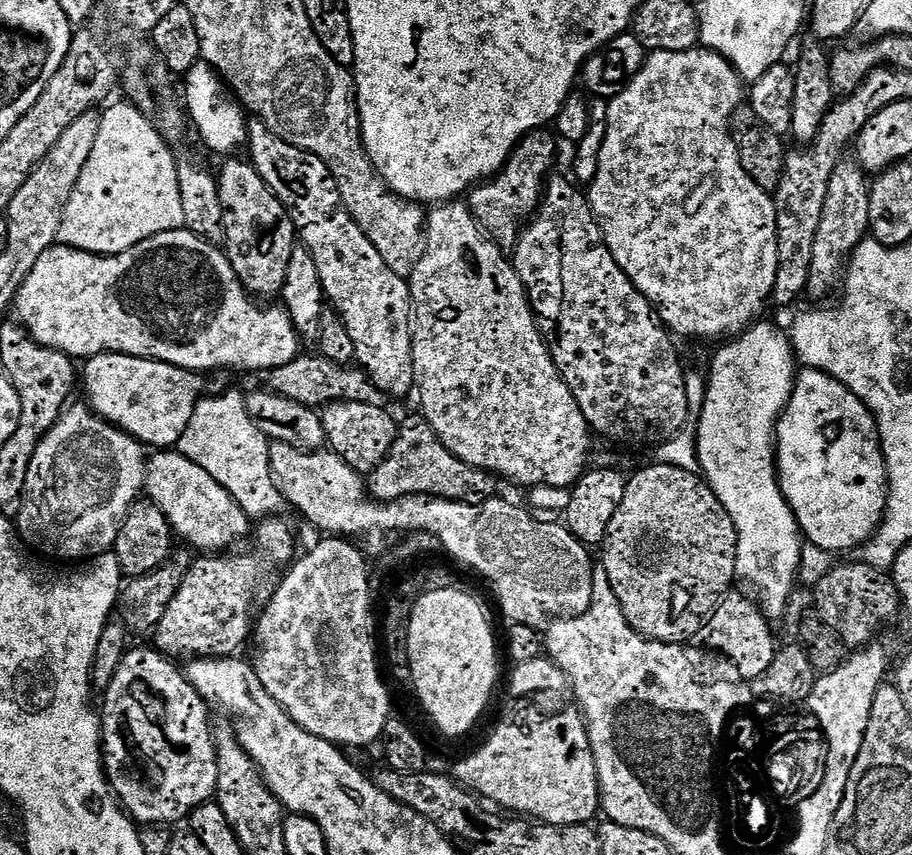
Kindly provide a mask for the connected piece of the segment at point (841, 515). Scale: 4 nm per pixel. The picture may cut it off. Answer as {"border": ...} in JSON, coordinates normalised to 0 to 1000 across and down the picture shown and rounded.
{"border":[[[882,433],[876,436],[875,443],[868,455],[868,464],[864,468],[864,476],[860,478],[857,488],[857,510],[860,505],[860,525],[853,529],[853,547],[857,553],[857,572],[860,584],[863,586],[867,602],[872,604],[880,630],[891,636],[895,641],[900,641],[904,646],[930,646],[933,641],[942,642],[948,634],[959,627],[970,607],[969,593],[974,589],[974,561],[976,553],[971,546],[970,533],[966,529],[966,518],[962,511],[959,490],[947,487],[934,487],[932,478],[925,474],[925,468],[920,463],[918,450],[912,441],[905,435],[894,433]]]}

